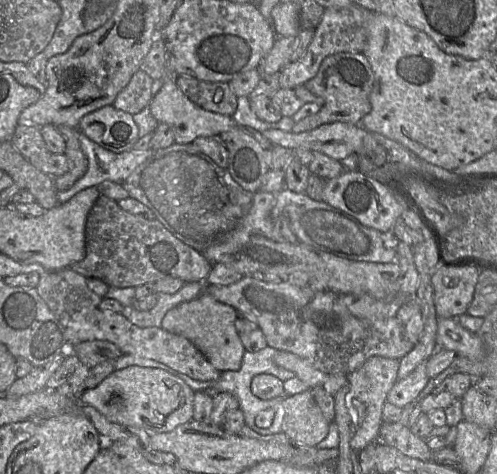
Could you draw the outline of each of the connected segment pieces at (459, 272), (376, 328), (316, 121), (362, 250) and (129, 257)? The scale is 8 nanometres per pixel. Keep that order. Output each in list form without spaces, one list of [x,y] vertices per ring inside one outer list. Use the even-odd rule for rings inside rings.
[[[439,265],[432,275],[433,299],[438,318],[457,318],[472,302],[480,271],[472,266]]]
[[[248,276],[229,285],[205,285],[203,292],[215,300],[233,307],[260,329],[268,347],[287,351],[309,361],[314,368],[325,374],[349,374],[361,367],[373,356],[400,360],[410,352],[415,344],[404,335],[404,330],[396,317],[387,319],[363,319],[351,315],[337,303],[337,294],[330,291],[301,290],[286,281],[265,282]]]
[[[339,52],[325,57],[316,75],[304,85],[311,93],[322,98],[323,104],[317,113],[294,123],[290,132],[306,132],[333,122],[359,125],[361,119],[371,110],[369,96],[373,85],[373,74],[369,61],[363,53]]]
[[[285,187],[276,192],[271,217],[273,219],[280,215],[288,218],[290,230],[301,244],[353,261],[391,263],[396,259],[400,241],[392,232],[382,233],[366,227],[344,211],[334,208],[322,200],[313,200],[304,193],[296,193]]]
[[[100,195],[91,207],[85,222],[85,256],[69,268],[86,278],[100,279],[109,287],[126,288],[137,287],[165,277],[177,278],[183,283],[204,283],[210,265],[200,251],[175,239],[156,221],[131,214],[121,209],[115,200]]]

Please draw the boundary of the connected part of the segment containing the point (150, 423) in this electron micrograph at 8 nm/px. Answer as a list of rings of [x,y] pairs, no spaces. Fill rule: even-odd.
[[[128,366],[115,369],[98,385],[83,391],[76,400],[81,405],[92,406],[110,422],[141,433],[159,433],[192,420],[193,394],[194,391],[181,379],[161,369]]]

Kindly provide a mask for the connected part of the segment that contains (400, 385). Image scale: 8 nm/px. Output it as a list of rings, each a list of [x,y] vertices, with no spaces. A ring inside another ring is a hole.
[[[427,361],[419,364],[413,372],[403,379],[398,379],[388,392],[387,401],[404,408],[423,391],[429,381]]]

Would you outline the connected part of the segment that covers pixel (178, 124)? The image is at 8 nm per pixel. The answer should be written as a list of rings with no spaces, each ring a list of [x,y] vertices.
[[[172,76],[153,82],[153,96],[147,106],[158,122],[167,124],[173,131],[174,142],[189,144],[201,136],[216,136],[238,126],[231,116],[210,112],[191,102],[175,85]]]

